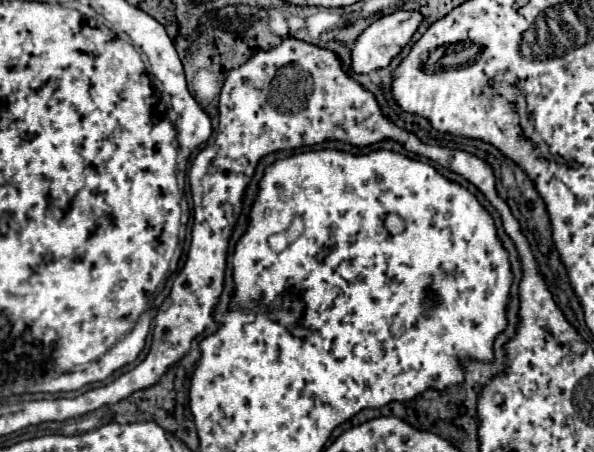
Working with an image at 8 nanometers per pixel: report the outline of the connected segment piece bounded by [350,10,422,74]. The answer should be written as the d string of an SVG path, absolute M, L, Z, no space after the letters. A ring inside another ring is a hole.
M396 10L388 16L382 16L380 20L374 20L354 42L352 50L350 50L350 68L356 74L370 74L378 68L384 68L392 62L392 58L396 54L400 54L400 50L408 44L408 40L412 38L412 34L416 32L418 24L422 22L422 14L420 12L406 12L406 10Z

